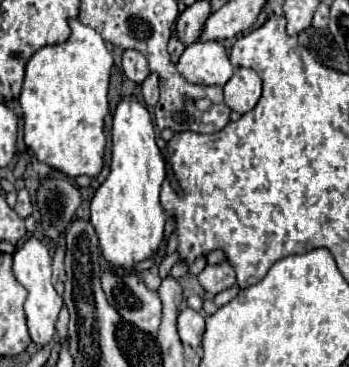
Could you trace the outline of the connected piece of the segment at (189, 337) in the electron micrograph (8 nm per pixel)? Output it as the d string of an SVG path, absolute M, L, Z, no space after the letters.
M182 308L178 316L178 334L184 344L198 348L202 344L204 334L204 314L192 308Z

